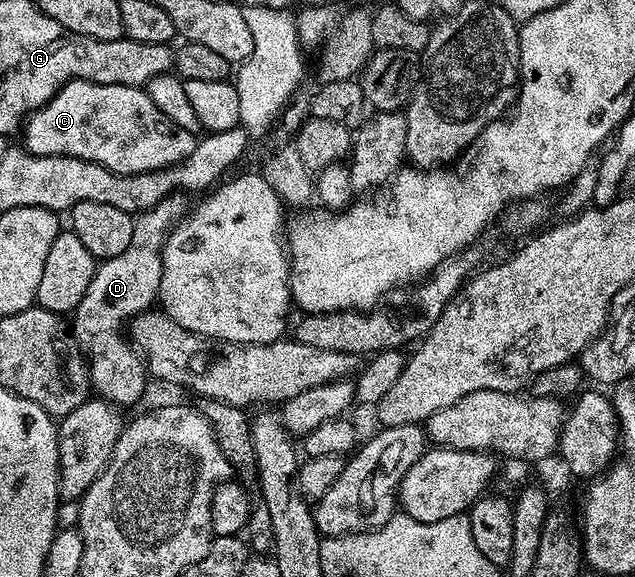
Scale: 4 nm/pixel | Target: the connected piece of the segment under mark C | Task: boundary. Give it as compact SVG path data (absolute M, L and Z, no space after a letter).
M70 81L26 118L22 144L33 155L76 157L97 163L114 173L148 173L176 165L192 154L197 137L177 127L142 88Z

